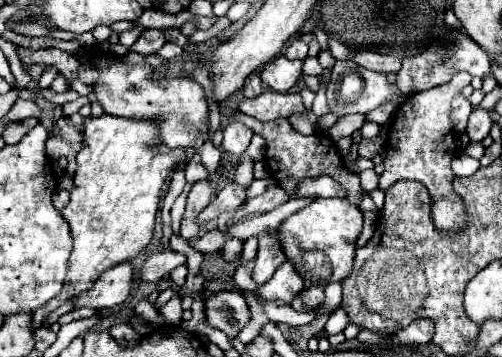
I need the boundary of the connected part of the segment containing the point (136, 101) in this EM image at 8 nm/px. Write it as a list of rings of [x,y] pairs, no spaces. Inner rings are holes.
[[[113,62],[105,68],[99,68],[99,72],[101,76],[93,88],[97,100],[101,102],[107,114],[125,116],[125,118],[165,120],[161,126],[161,136],[169,148],[191,146],[201,152],[201,162],[209,170],[209,174],[217,170],[221,152],[207,138],[207,130],[209,130],[209,122],[205,120],[207,106],[203,102],[203,92],[201,92],[203,88],[197,86],[197,82],[189,82],[187,78],[165,78],[161,82],[151,82],[149,74],[153,70],[149,64],[127,66],[123,62]]]

